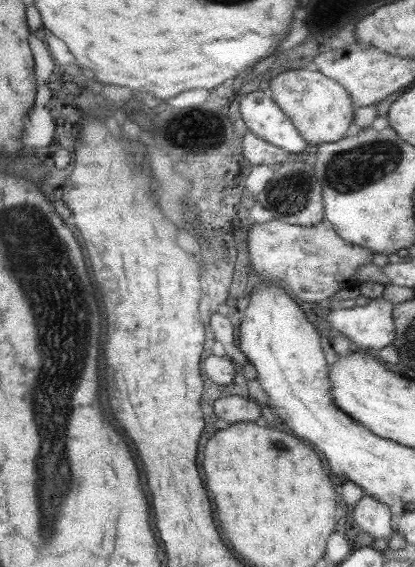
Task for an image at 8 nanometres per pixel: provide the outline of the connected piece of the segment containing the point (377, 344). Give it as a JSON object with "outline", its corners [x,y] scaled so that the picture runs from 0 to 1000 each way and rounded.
{"outline":[[[925,524],[901,526],[877,540],[807,540],[788,563],[795,577],[827,587],[848,605],[848,617],[911,623],[954,594],[947,545],[952,534]]]}

